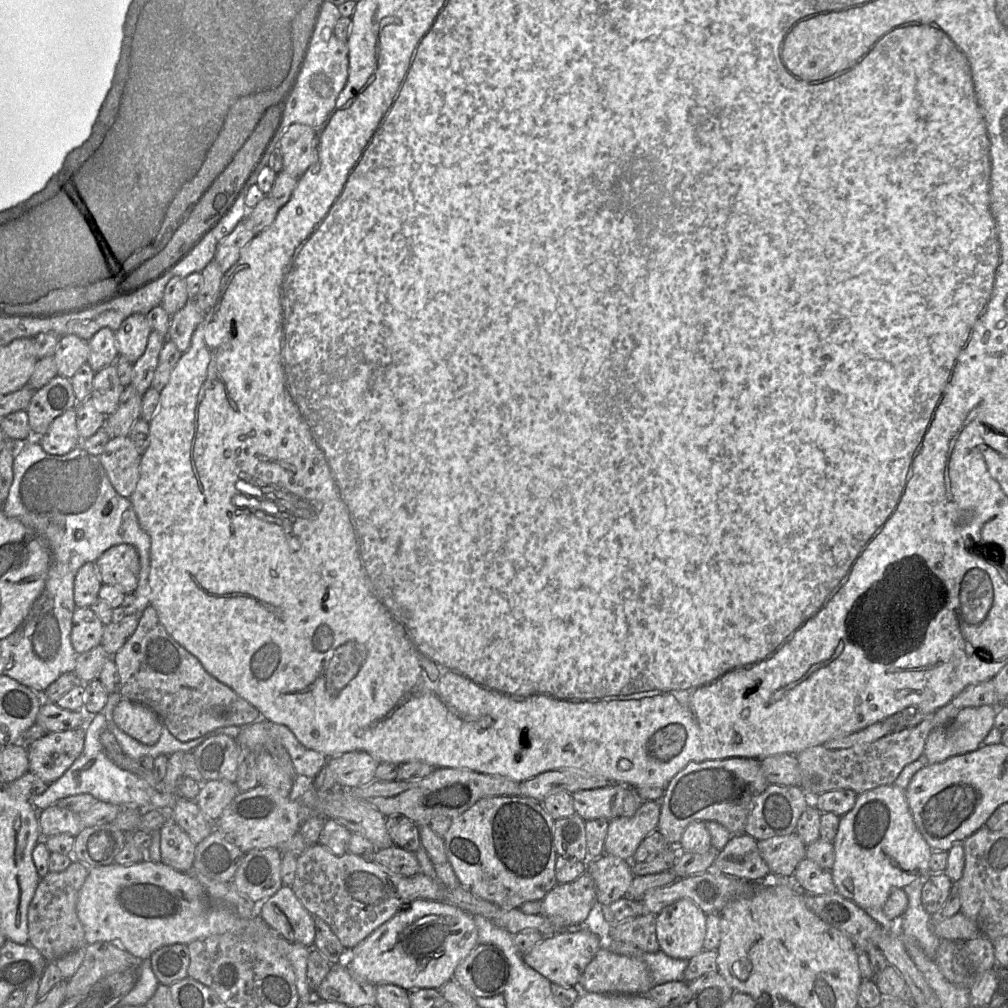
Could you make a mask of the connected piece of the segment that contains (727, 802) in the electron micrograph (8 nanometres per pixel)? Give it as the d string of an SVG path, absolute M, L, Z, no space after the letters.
M734 757L689 763L669 782L660 800L657 830L671 846L677 846L685 828L694 821L715 821L732 835L745 833L747 817L754 799L769 783L760 760Z

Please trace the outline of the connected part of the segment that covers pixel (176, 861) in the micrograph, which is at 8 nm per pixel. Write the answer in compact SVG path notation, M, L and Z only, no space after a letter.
M169 820L160 830L161 862L179 872L193 868L196 845L174 821Z

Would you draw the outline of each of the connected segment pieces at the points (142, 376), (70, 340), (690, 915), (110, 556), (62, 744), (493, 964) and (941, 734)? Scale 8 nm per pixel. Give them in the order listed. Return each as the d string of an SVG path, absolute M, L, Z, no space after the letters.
M152 331L145 352L133 363L132 385L140 394L144 394L152 385L152 380L158 366L160 352L168 339L157 331Z
M77 335L60 337L53 356L58 376L71 379L83 364L88 363L89 341Z
M680 899L656 916L656 935L660 950L674 959L690 960L703 950L706 934L705 914L690 899Z
M127 543L114 545L95 561L104 584L114 585L123 592L133 593L138 586L140 560L137 549Z
M84 728L50 732L27 748L29 771L47 784L59 779L84 748Z
M478 944L456 967L453 980L475 998L502 994L509 973L504 953L495 945Z
M997 705L966 707L946 726L934 728L924 746L926 765L977 750L994 727L996 710Z

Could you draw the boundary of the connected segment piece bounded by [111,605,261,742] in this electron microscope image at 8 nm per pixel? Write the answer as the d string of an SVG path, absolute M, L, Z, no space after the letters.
M152 605L144 609L134 633L111 656L120 677L121 697L151 708L181 742L221 727L247 726L261 718L252 704L210 675L200 661L166 631Z

